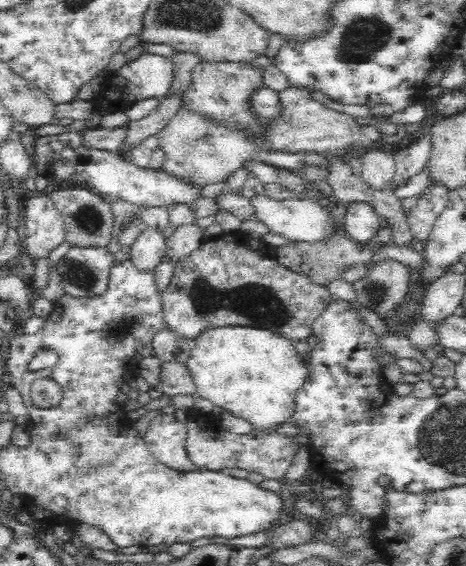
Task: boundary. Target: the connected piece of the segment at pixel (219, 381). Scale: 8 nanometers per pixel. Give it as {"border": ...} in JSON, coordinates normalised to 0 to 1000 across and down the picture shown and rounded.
{"border":[[[485,576],[440,581],[416,608],[399,643],[429,701],[455,708],[498,735],[528,742],[541,749],[541,758],[558,763],[592,763],[592,751],[627,744],[635,693],[655,678],[663,654],[663,629],[639,622],[629,602],[575,581]]]}

